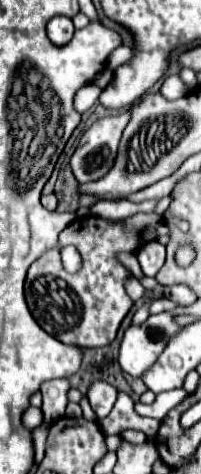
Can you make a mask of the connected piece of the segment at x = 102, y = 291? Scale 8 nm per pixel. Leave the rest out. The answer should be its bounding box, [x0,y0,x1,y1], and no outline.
[24,215,158,347]

